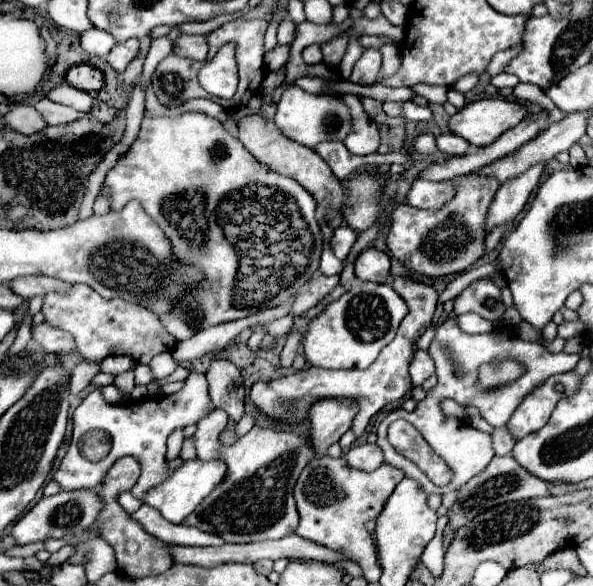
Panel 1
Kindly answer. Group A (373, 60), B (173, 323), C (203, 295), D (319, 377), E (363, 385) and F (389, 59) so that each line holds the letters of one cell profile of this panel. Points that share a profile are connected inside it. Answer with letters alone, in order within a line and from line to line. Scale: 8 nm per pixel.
A
B C
D E
F

